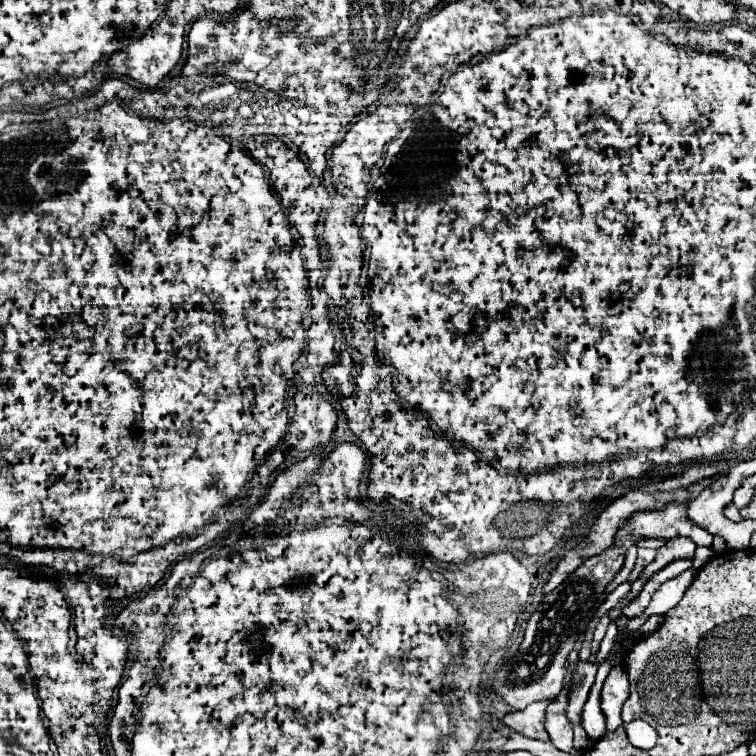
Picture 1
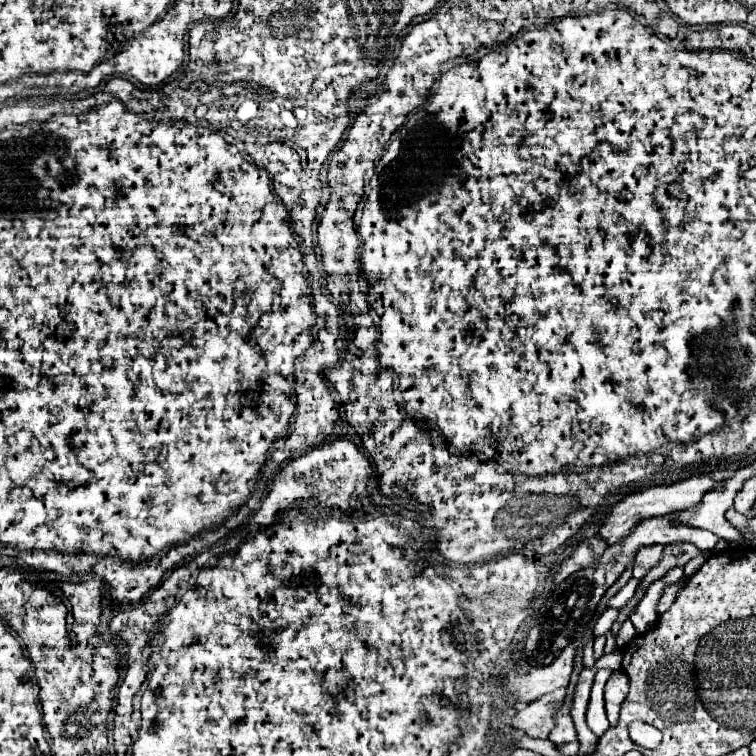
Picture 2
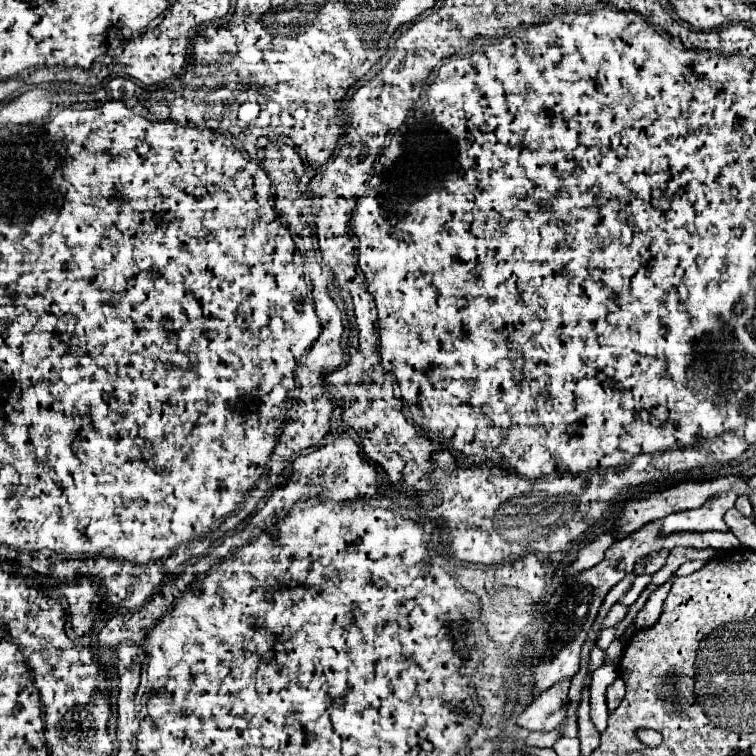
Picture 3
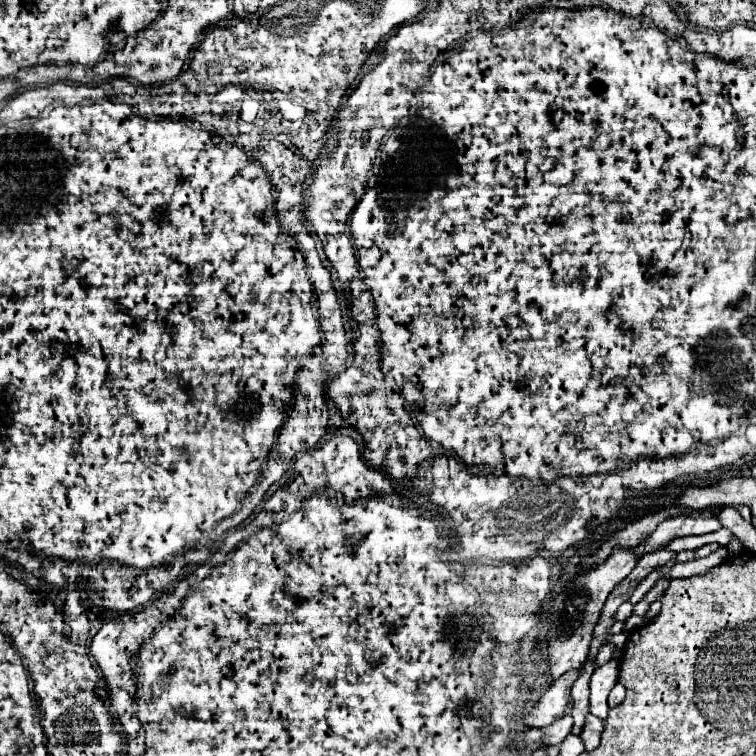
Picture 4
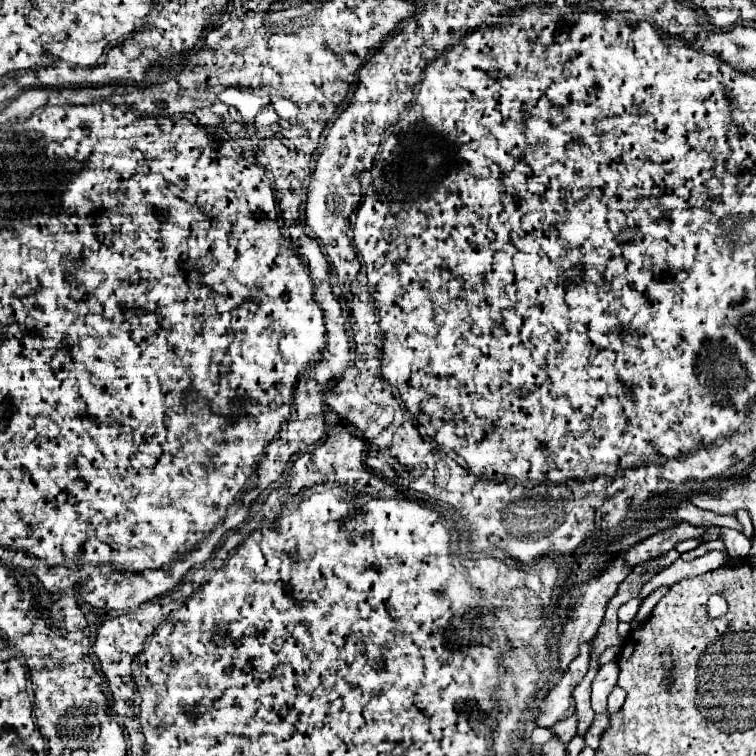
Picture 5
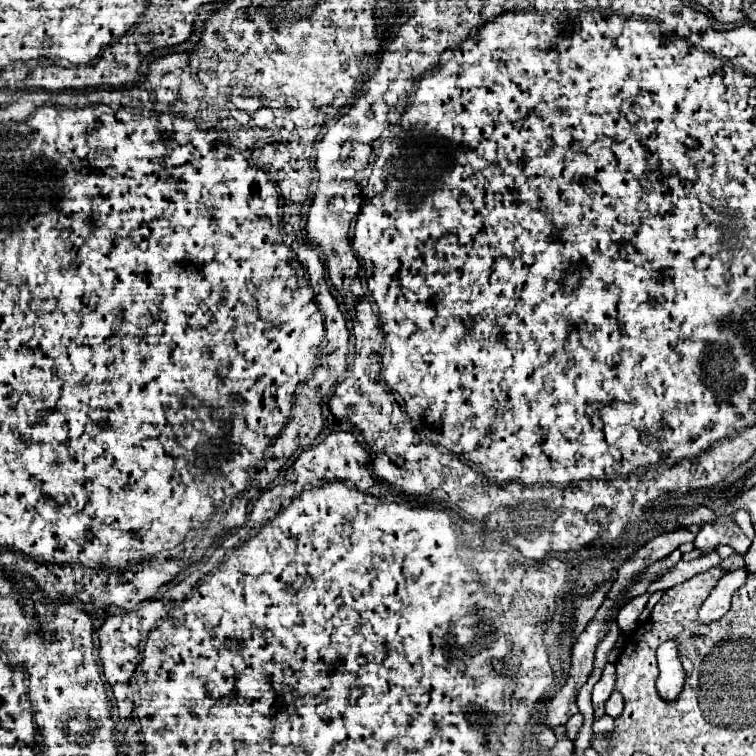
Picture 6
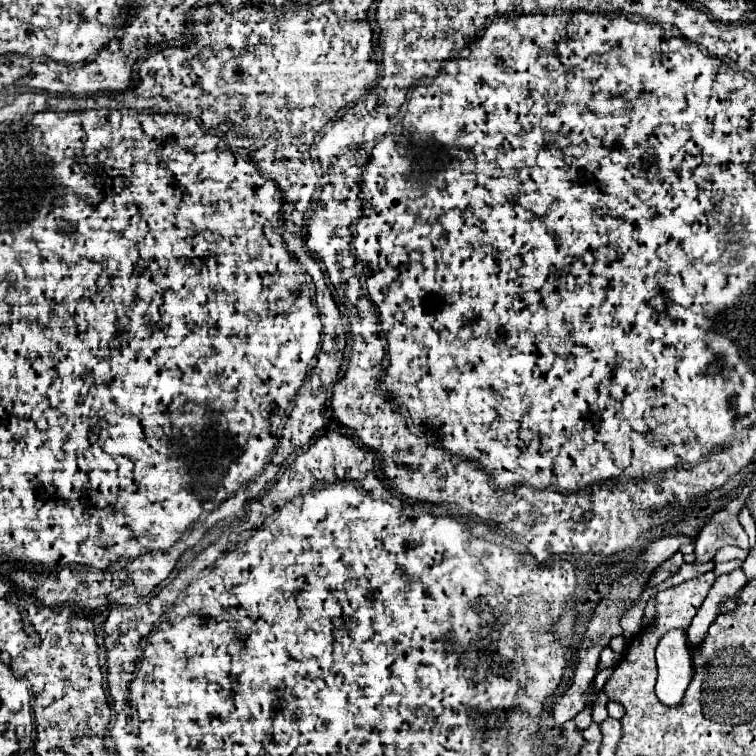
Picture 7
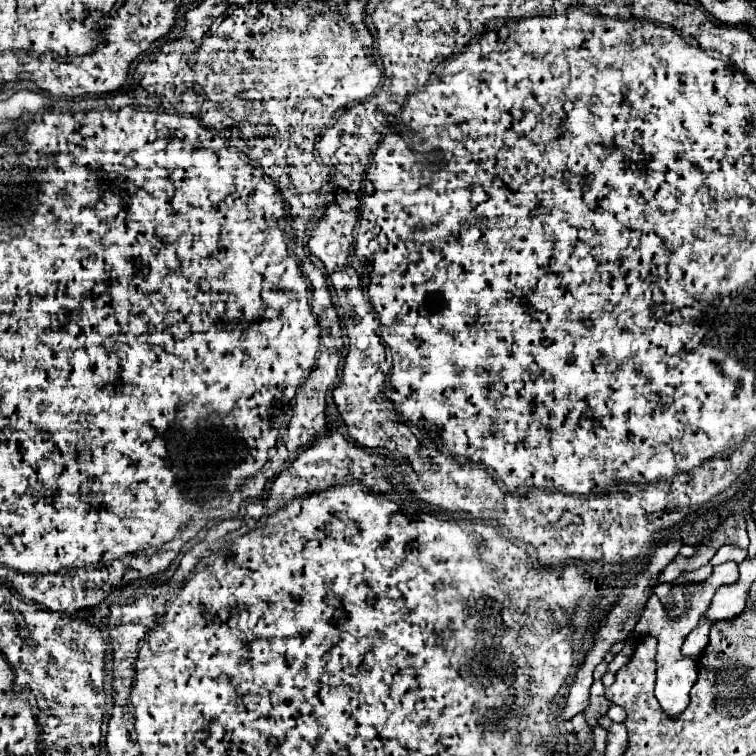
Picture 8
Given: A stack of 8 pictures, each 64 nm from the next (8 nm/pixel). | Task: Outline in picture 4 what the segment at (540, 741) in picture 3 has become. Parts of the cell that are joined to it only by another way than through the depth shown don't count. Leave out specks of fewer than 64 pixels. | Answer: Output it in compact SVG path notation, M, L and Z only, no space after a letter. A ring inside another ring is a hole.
M566 714L564 718L556 720L552 726L548 726L548 728L542 730L542 732L544 732L542 744L544 744L544 746L552 746L552 744L562 742L562 740L570 734L570 728L572 728L572 716Z

